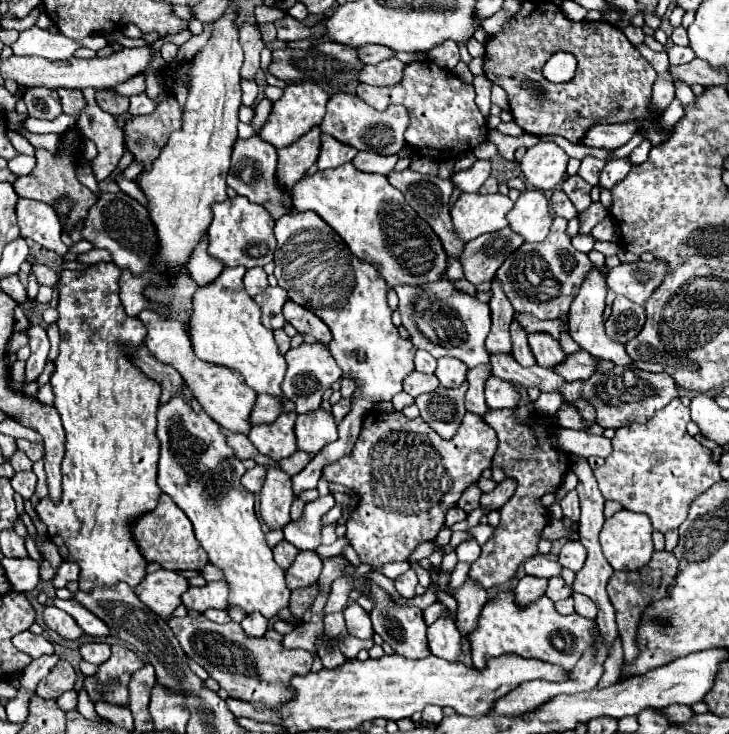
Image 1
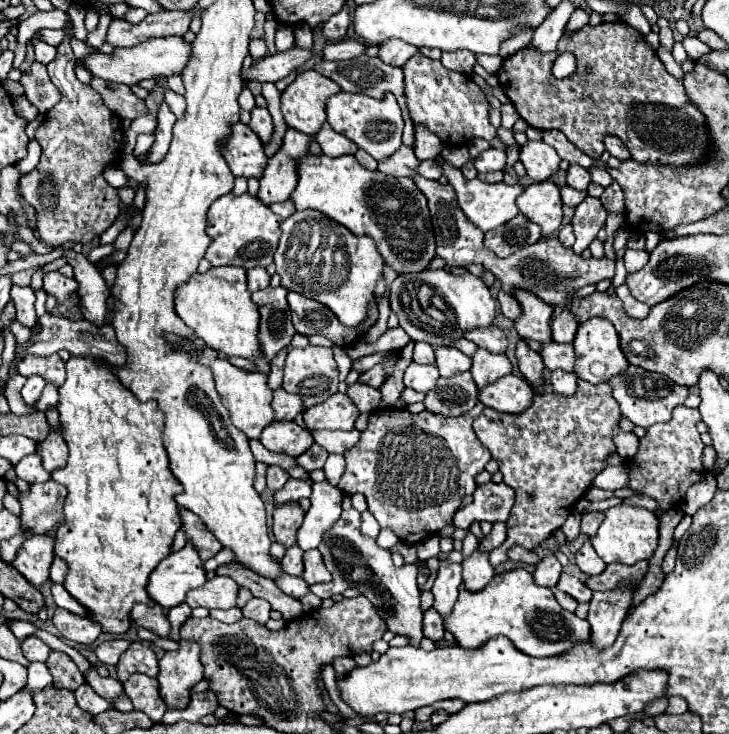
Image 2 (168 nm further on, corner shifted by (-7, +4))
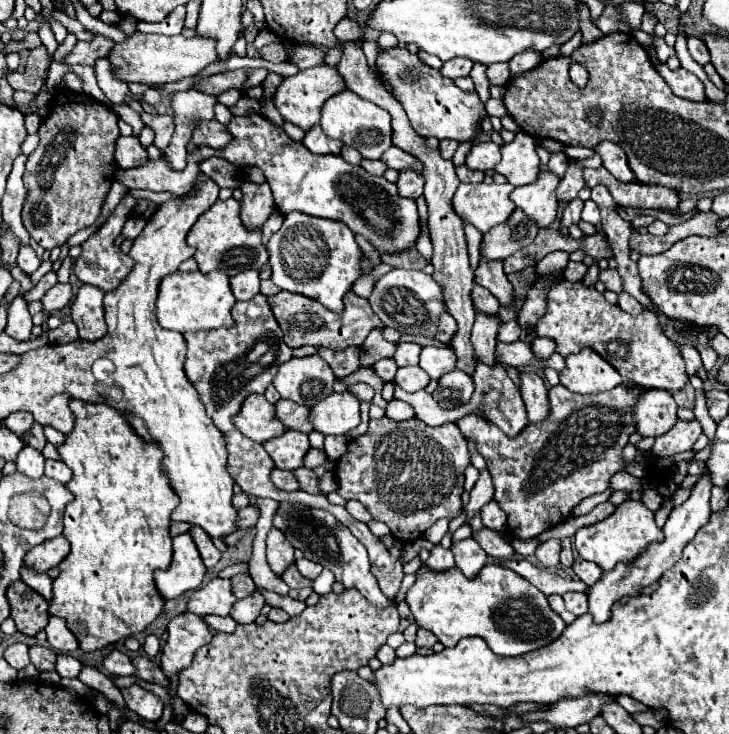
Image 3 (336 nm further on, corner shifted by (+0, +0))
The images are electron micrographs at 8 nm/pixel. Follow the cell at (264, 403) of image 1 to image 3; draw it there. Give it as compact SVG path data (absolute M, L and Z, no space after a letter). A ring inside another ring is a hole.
M280 400L276 404L276 416L288 430L298 430L298 432L310 434L314 430L314 426L310 424L308 414L310 414L308 406L298 406L296 402L290 402L290 400Z

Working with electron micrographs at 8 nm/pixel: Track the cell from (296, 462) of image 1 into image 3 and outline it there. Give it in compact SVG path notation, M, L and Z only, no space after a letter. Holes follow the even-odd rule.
M310 448L306 458L304 458L304 466L306 468L316 468L316 466L322 466L326 462L326 454L318 448Z

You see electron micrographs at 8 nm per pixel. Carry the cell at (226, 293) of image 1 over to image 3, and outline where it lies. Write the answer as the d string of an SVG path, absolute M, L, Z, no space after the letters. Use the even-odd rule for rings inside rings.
M176 270L174 274L164 276L158 288L158 302L156 314L162 328L188 332L188 330L212 330L220 326L232 326L232 306L236 304L232 290L228 288L228 276L224 272L182 272Z

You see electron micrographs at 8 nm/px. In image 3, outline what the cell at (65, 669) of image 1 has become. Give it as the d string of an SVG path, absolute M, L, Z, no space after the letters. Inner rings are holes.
M30 646L30 662L40 670L54 670L56 664L56 652L46 646Z

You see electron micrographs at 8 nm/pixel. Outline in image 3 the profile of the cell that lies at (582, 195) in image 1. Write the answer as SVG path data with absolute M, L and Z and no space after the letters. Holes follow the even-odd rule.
M554 152L554 154L550 154L548 168L550 168L554 174L558 174L560 178L564 176L564 164L568 164L568 158L566 158L564 152Z

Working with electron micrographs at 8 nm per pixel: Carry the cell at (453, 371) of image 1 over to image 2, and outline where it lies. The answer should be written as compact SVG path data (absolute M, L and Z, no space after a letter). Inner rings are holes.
M437 348L435 356L441 376L455 376L471 368L471 358L459 352L457 348Z

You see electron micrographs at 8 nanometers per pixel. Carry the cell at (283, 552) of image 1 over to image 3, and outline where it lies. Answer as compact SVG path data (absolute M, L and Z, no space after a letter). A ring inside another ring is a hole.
M292 564L292 568L288 568L288 572L284 572L282 580L284 580L290 588L306 588L306 586L312 586L312 580L304 578L294 564Z

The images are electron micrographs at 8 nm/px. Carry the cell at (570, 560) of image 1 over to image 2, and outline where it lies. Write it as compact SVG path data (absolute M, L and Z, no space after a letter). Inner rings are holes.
M589 540L583 544L583 548L577 552L577 566L587 574L587 576L597 576L599 572L605 570L603 560L599 560L593 544Z

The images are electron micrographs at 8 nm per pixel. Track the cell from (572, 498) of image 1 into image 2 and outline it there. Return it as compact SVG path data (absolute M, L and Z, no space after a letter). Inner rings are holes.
M571 512L567 522L561 526L561 530L567 536L567 542L571 542L571 540L575 540L579 536L579 522L581 522L581 514L579 512Z

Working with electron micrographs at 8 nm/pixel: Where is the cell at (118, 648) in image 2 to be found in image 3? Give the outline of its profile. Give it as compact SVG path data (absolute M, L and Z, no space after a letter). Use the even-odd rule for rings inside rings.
M114 650L114 652L102 662L102 668L104 668L106 672L114 674L114 676L132 676L132 674L134 674L134 664L132 664L132 660L130 660L126 654L118 652L118 650Z

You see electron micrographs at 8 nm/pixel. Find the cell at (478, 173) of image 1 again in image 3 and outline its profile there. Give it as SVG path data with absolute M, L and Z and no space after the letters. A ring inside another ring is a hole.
M476 142L466 154L466 166L472 170L490 170L500 162L498 144L494 142Z

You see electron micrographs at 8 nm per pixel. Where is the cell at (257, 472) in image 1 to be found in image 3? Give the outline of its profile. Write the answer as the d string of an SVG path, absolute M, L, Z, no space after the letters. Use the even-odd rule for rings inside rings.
M274 468L274 470L272 470L272 482L274 482L276 488L286 490L286 492L300 490L300 484L298 484L298 480L294 478L294 474L292 474L292 472L286 472L286 470Z

